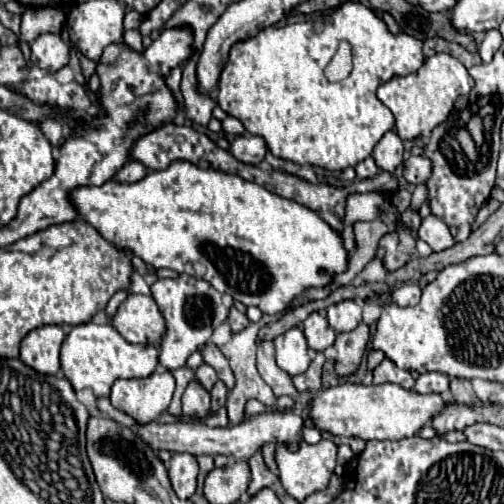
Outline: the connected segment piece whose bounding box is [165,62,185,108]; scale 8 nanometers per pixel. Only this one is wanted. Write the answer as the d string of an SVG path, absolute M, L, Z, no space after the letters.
M183 62L181 65L174 68L173 70L171 70L169 75L165 79L166 85L173 92L173 94L176 98L176 101L180 105L180 108L184 108L184 106L183 106L183 101L184 100L183 100L183 96L182 96L181 91L180 91L180 82L181 82L181 78L182 78L182 69L183 69L184 65L185 65L185 62Z

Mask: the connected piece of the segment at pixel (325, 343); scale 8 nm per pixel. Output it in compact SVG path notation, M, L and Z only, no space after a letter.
M313 312L307 316L307 320L303 322L303 334L307 338L309 348L317 352L323 352L335 342L333 328L327 324L327 318L321 316L319 312Z

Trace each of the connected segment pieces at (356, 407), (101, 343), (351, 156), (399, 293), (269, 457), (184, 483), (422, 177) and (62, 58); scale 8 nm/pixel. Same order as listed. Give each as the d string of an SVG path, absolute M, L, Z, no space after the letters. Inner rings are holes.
M337 384L331 388L325 388L319 392L309 402L309 420L313 426L321 432L329 432L333 436L345 436L345 438L361 438L361 440L401 440L407 436L415 436L427 420L431 420L433 414L441 412L447 402L441 398L441 394L417 394L411 390L405 390L397 384L371 384L371 386L361 386L361 384Z
M81 324L71 330L61 346L61 370L75 390L91 388L97 396L109 396L117 378L147 378L159 364L159 350L151 344L129 344L111 324Z
M347 2L341 8L333 8L305 22L267 26L255 38L237 42L229 52L225 70L221 72L217 104L221 108L223 104L227 104L227 114L241 120L247 132L263 136L273 156L297 164L321 166L325 170L345 170L349 166L357 166L367 156L371 156L375 144L383 138L385 132L393 128L395 118L391 110L377 100L375 92L381 84L389 82L395 76L417 72L425 60L421 46L423 42L415 40L409 34L393 36L387 30L385 22L367 6L361 6L359 2ZM341 40L351 42L355 68L347 80L331 84L323 76L323 68L331 62L333 46L339 46Z
M405 282L393 290L393 302L399 306L417 306L421 300L421 286L415 282Z
M269 442L269 444L263 446L263 458L265 458L265 464L269 466L269 470L273 474L277 474L279 470L277 470L277 464L275 464L275 444L273 442Z
M187 452L173 454L167 464L167 472L169 472L169 480L173 484L173 490L181 500L187 500L195 494L199 464L193 454L187 454Z
M411 156L405 162L403 178L411 184L423 184L429 178L429 160L421 158L421 156Z
M41 34L31 42L31 62L55 74L69 62L69 46L57 34Z

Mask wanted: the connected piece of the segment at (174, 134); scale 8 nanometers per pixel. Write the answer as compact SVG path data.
M169 122L135 140L131 158L151 170L165 170L173 160L173 150L179 150L179 128Z

